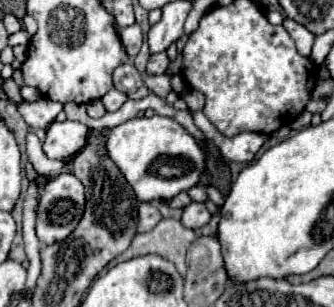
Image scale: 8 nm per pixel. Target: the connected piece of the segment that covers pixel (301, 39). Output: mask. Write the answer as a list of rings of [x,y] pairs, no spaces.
[[[288,17],[284,19],[284,27],[290,33],[290,37],[294,39],[294,43],[298,47],[298,53],[304,55],[304,57],[310,57],[316,35],[312,35],[304,25],[300,25],[300,23],[296,23],[294,19],[288,19]]]

